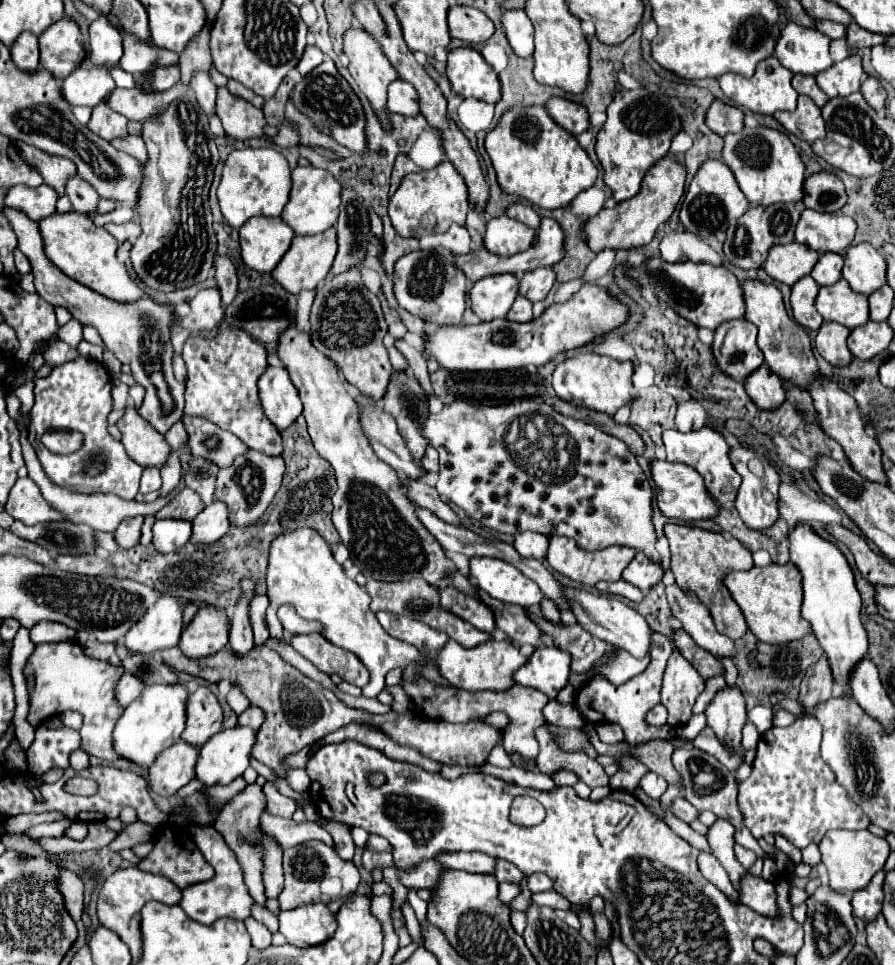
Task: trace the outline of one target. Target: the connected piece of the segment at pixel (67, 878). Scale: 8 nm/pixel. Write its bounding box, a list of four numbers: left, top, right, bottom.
[56,869,84,923]

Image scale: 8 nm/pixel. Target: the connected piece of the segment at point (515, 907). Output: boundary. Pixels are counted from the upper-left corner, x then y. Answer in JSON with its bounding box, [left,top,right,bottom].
[508,877,532,911]

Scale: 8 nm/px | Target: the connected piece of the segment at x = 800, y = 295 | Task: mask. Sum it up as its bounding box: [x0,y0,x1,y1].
[790,275,824,331]

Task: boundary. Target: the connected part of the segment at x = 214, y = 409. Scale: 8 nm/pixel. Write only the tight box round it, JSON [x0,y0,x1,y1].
[182,327,282,457]

